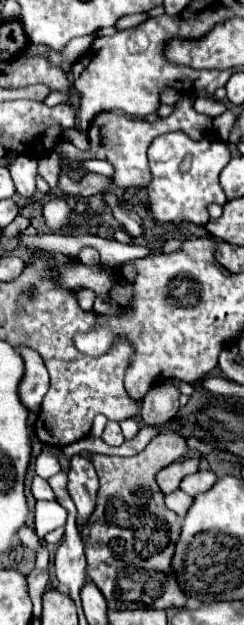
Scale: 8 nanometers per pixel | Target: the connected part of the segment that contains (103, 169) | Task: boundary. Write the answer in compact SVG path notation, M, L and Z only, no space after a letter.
M89 159L89 161L83 161L81 167L83 167L85 171L99 173L99 175L105 175L105 177L109 177L109 179L111 179L113 173L115 173L113 165L111 165L109 161L101 161L101 159Z

